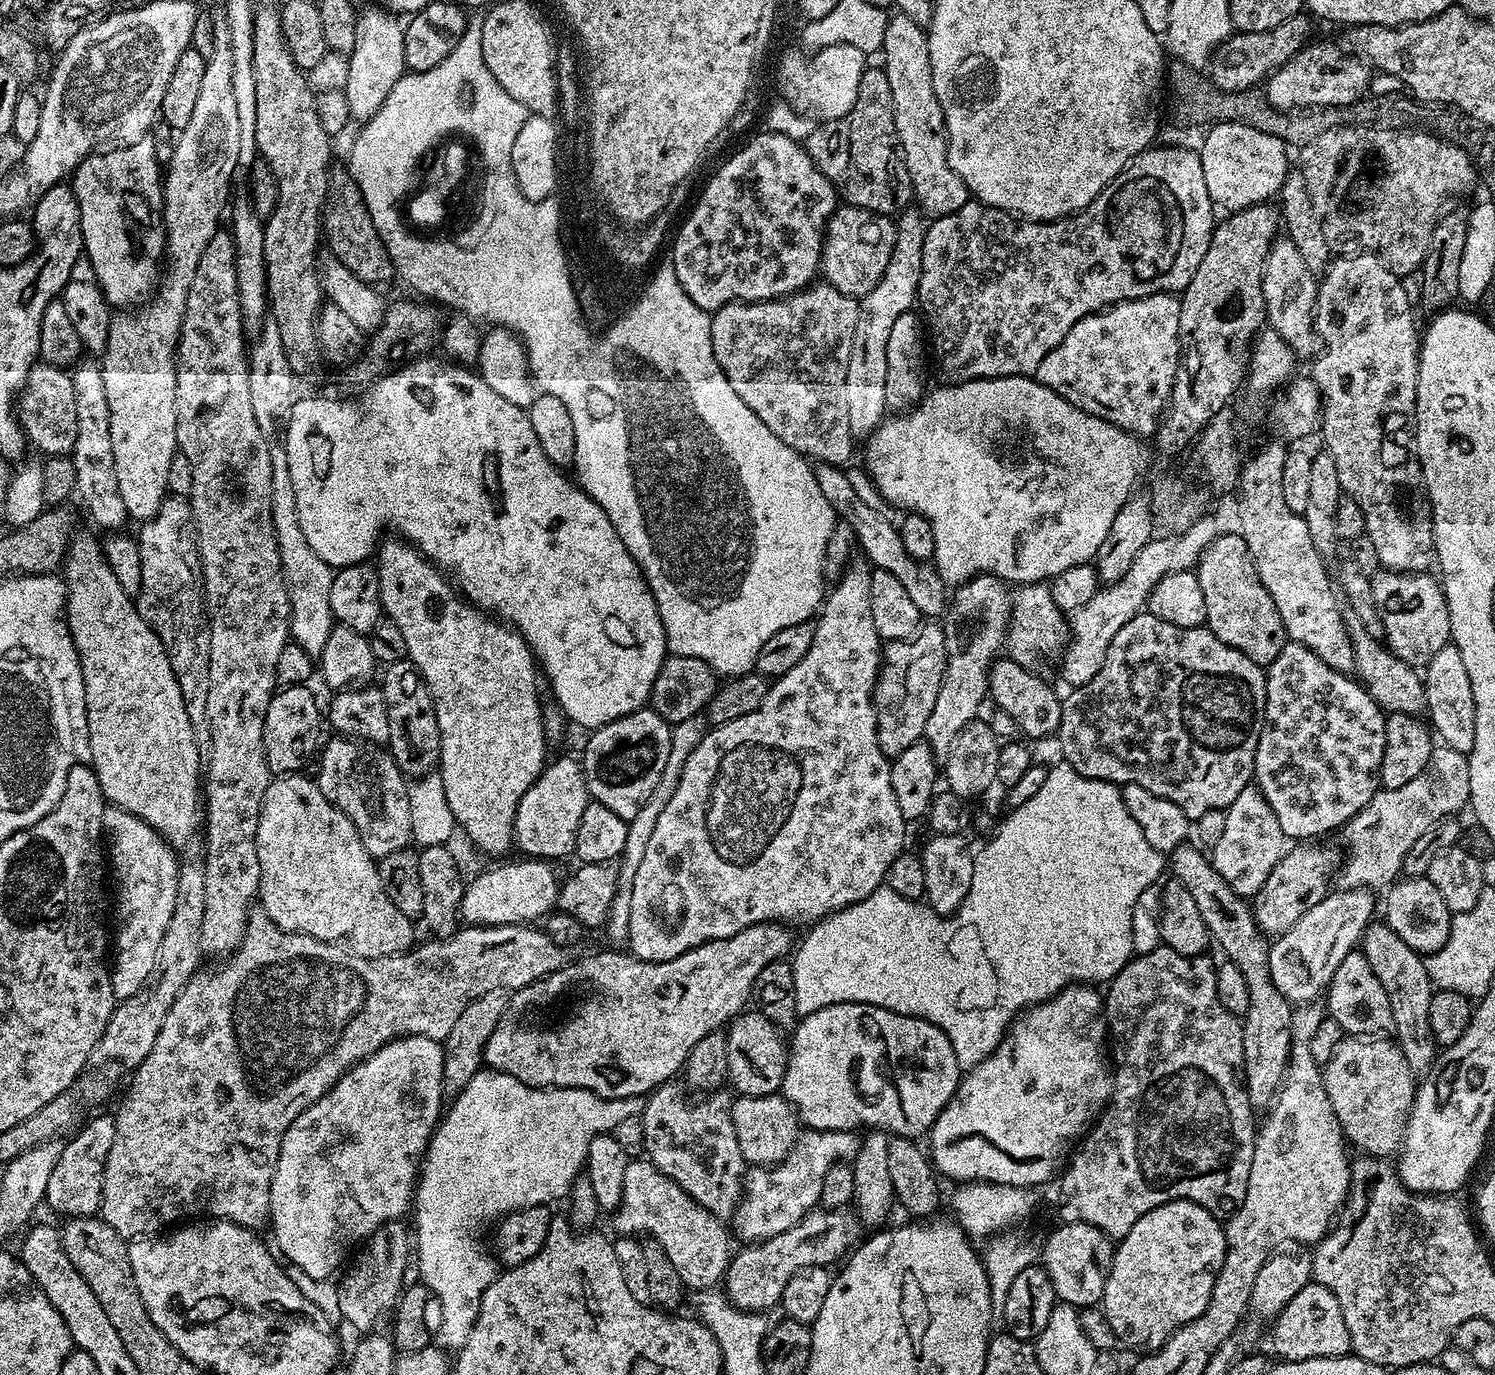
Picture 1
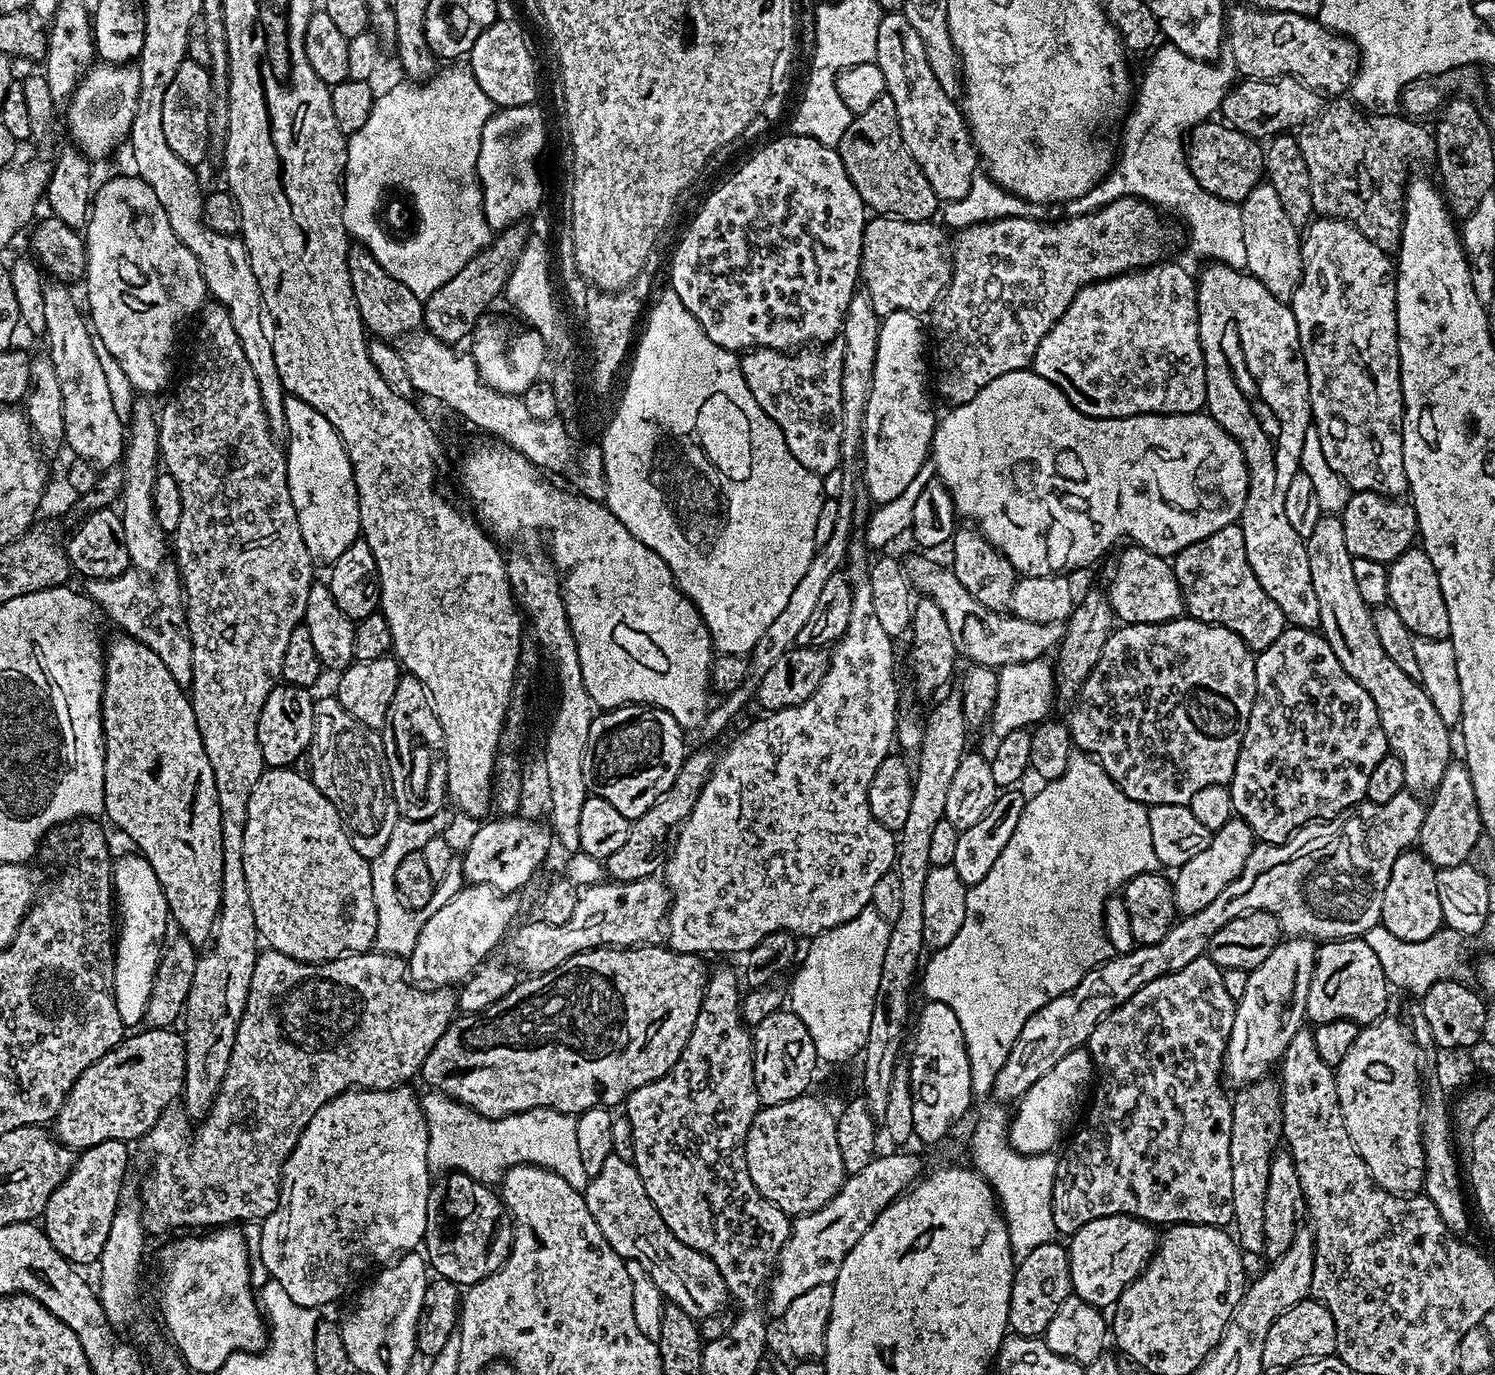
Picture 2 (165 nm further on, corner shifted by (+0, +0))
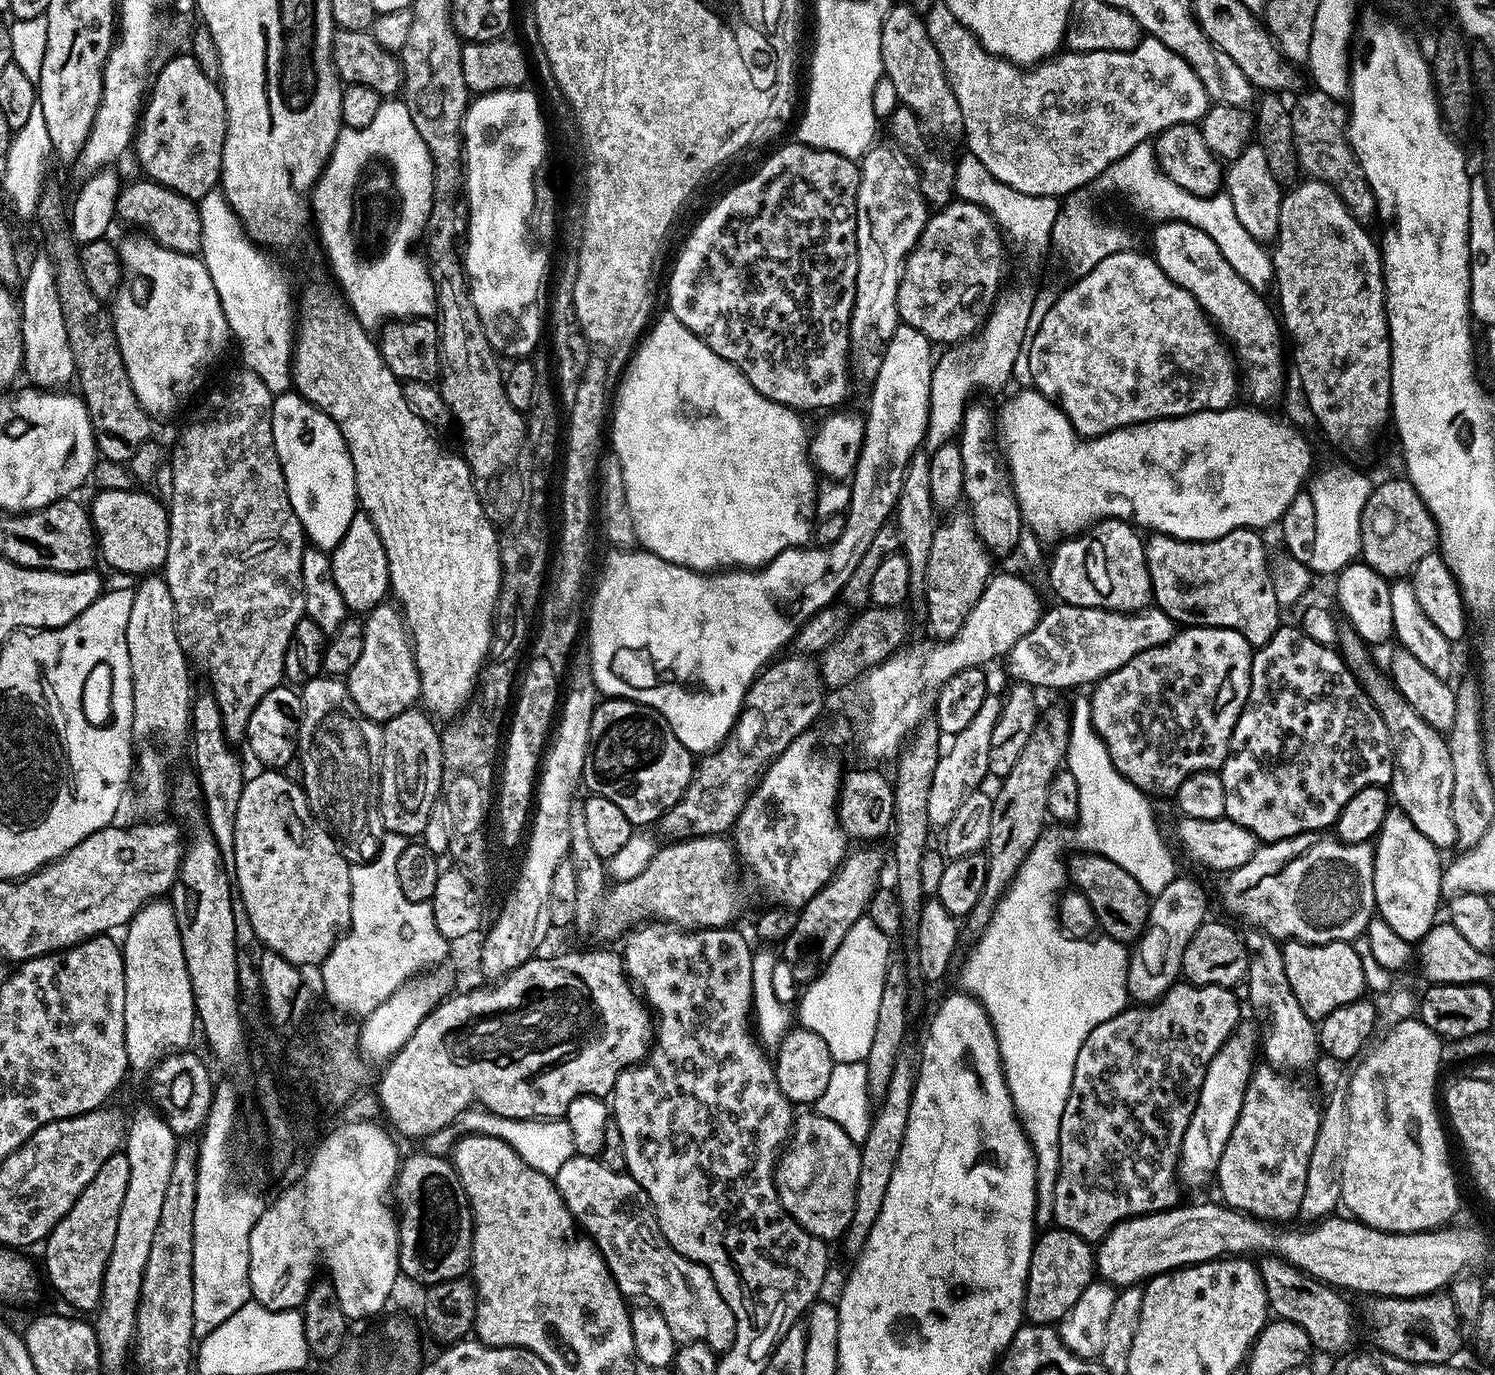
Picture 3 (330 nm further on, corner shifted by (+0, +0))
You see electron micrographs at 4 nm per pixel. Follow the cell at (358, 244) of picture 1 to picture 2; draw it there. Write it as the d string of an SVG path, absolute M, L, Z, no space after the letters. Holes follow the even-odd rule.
M356 242L348 249L348 269L356 305L364 320L364 327L373 337L389 342L399 341L417 331L424 323L424 305L402 282L398 282L372 257L363 244Z

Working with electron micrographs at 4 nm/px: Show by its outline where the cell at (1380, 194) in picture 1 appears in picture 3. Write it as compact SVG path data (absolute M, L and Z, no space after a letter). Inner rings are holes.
M1319 90L1301 91L1291 105L1294 122L1294 142L1296 158L1301 169L1304 168L1313 180L1320 180L1331 186L1342 198L1342 202L1361 222L1377 215L1376 199L1366 178L1356 161L1356 156L1348 145L1346 129L1348 127L1348 110L1341 101L1330 98L1330 94Z

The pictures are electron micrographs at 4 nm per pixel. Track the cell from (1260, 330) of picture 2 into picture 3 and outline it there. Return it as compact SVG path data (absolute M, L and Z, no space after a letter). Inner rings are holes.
M1177 220L1163 221L1157 223L1153 228L1156 229L1152 232L1150 252L1156 265L1166 274L1166 278L1182 286L1182 290L1186 290L1194 297L1198 306L1203 308L1204 313L1208 315L1208 319L1216 325L1216 331L1230 345L1237 361L1242 365L1242 388L1243 391L1248 391L1248 396L1252 399L1249 401L1256 406L1272 406L1268 404L1274 403L1275 400L1277 403L1286 387L1286 371L1284 372L1286 336L1273 305L1271 308L1260 297L1263 295L1257 289L1252 288L1250 282L1246 282L1242 274L1238 274L1238 270L1234 270L1234 266L1226 262L1226 258L1222 258L1222 250L1218 250L1218 242L1214 242L1210 234Z

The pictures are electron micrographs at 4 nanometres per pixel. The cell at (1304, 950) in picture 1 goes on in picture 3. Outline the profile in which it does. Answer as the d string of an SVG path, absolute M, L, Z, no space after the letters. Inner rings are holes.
M1247 1020L1241 1021L1229 1036L1218 1054L1211 1059L1207 1067L1206 1077L1203 1079L1202 1090L1199 1092L1198 1102L1195 1104L1194 1114L1190 1118L1190 1125L1183 1135L1180 1147L1179 1162L1176 1165L1176 1175L1179 1183L1188 1188L1200 1188L1203 1184L1212 1184L1218 1162L1226 1148L1230 1134L1242 1110L1245 1100L1246 1086L1256 1066L1254 1050L1258 1048L1260 1032L1256 1026Z

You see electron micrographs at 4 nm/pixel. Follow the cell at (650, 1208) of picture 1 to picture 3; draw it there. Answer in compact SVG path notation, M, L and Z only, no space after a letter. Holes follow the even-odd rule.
M574 1154L562 1170L558 1170L554 1183L577 1225L602 1254L612 1281L620 1288L620 1295L625 1298L648 1295L647 1303L666 1318L666 1326L670 1326L670 1334L674 1334L677 1345L705 1344L713 1354L723 1354L734 1342L734 1310L730 1310L726 1298L722 1298L710 1270L672 1248L672 1240L666 1235L657 1213L656 1216L652 1213L652 1204L643 1186L628 1175L627 1171L608 1170L598 1158Z

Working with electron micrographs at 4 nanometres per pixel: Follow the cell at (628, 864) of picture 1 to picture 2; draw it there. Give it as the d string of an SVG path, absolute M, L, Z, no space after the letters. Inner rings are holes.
M857 294L852 297L848 312L844 315L844 326L842 329L842 339L844 342L844 370L842 374L842 458L840 459L840 473L842 474L842 494L835 497L838 502L838 519L834 522L834 531L830 534L830 539L826 543L819 545L806 570L802 576L802 582L794 588L794 594L790 596L790 602L786 602L782 614L774 618L774 622L766 628L766 634L758 638L758 642L752 647L750 653L750 663L748 666L748 677L738 686L738 690L727 693L720 705L709 707L704 721L700 723L698 735L704 740L712 740L715 736L720 736L728 728L728 723L747 706L755 697L758 690L758 682L766 678L766 670L782 658L789 649L797 645L796 639L802 626L810 618L814 611L815 604L818 603L818 594L826 586L829 578L834 578L834 574L845 567L848 558L848 547L854 543L852 527L854 527L854 502L858 485L862 480L862 447L864 444L864 415L866 414L866 402L870 394L872 385L872 371L874 370L874 358L878 350L878 330L882 317L874 310L870 298L866 294Z

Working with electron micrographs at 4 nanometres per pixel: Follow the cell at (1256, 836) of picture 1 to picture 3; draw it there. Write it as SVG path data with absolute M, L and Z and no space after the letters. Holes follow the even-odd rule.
M1177 875L1161 893L1154 896L1148 909L1148 924L1135 941L1128 958L1128 995L1137 1005L1151 1006L1181 979L1182 954L1194 938L1194 930L1204 923L1208 912L1208 896L1196 880Z

